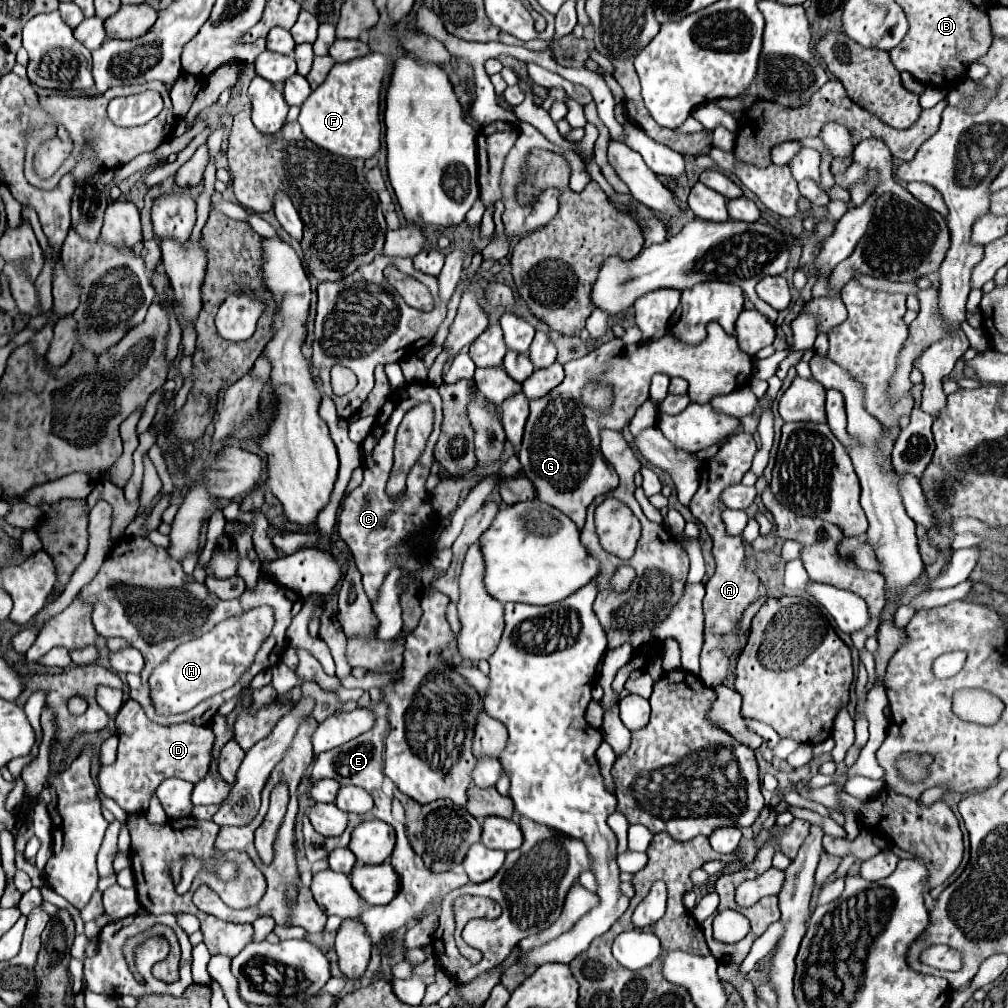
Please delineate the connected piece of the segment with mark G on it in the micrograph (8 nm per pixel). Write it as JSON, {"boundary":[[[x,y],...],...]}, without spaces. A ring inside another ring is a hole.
{"boundary":[[[713,321],[707,325],[707,337],[697,345],[681,343],[681,339],[677,339],[671,333],[667,333],[659,341],[639,343],[639,345],[623,345],[621,339],[615,337],[615,339],[603,343],[601,347],[597,347],[595,351],[587,353],[585,357],[565,363],[563,367],[565,367],[563,383],[557,385],[553,391],[549,391],[549,395],[543,395],[541,399],[531,401],[531,415],[529,415],[527,425],[525,425],[525,437],[521,443],[519,461],[523,465],[523,473],[533,481],[533,485],[537,489],[537,497],[541,501],[551,503],[553,507],[561,509],[581,529],[585,523],[585,511],[587,511],[589,503],[597,495],[605,495],[611,489],[615,489],[619,483],[619,477],[611,473],[609,465],[605,463],[605,459],[599,451],[599,431],[605,427],[621,431],[623,425],[631,421],[637,407],[649,399],[649,385],[651,385],[653,375],[665,373],[669,377],[683,377],[689,383],[691,401],[709,403],[709,399],[713,395],[725,395],[725,393],[735,391],[737,387],[749,385],[751,375],[753,375],[753,357],[747,353],[741,353],[735,335],[725,333],[725,329]],[[589,381],[603,381],[611,387],[613,403],[611,403],[609,411],[599,413],[599,411],[593,411],[591,407],[585,407],[585,403],[581,403],[581,391]]]}

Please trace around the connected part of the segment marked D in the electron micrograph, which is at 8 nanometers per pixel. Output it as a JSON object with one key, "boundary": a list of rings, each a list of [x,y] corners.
{"boundary":[[[129,699],[123,703],[121,711],[115,717],[115,727],[119,735],[117,761],[113,765],[103,765],[99,769],[99,791],[105,797],[111,797],[125,813],[145,815],[149,809],[151,795],[163,779],[179,777],[191,783],[205,779],[211,763],[211,749],[215,735],[209,727],[197,727],[193,723],[177,725],[159,725],[153,723],[143,707]]]}

